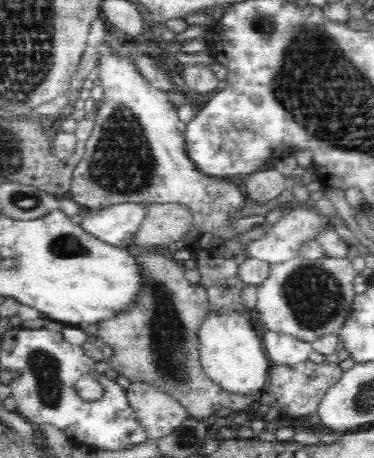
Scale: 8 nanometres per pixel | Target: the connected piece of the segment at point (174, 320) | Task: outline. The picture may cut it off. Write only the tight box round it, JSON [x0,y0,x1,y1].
[98,251,259,421]

